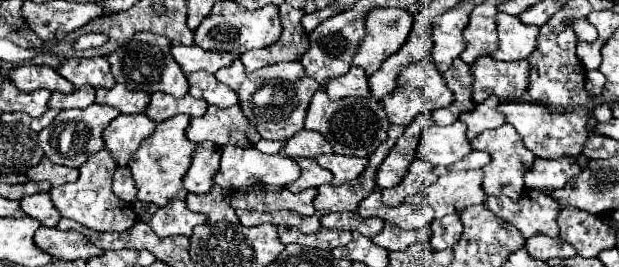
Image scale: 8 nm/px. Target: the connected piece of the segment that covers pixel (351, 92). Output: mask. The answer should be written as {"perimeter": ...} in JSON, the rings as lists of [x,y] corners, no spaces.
{"perimeter":[[[351,66],[351,70],[339,78],[333,78],[327,82],[325,86],[329,98],[339,100],[339,98],[347,98],[347,96],[367,96],[369,98],[369,82],[367,82],[367,74],[357,68]]]}

